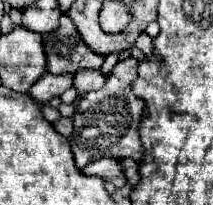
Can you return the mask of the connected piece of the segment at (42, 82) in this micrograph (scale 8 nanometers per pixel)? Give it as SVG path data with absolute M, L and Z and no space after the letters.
M43 74L29 88L27 94L33 96L33 100L37 100L39 104L47 104L51 98L59 96L61 92L65 92L71 86L73 86L73 76L51 76L51 74Z

